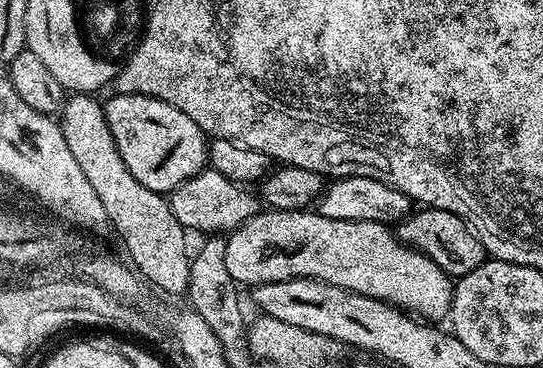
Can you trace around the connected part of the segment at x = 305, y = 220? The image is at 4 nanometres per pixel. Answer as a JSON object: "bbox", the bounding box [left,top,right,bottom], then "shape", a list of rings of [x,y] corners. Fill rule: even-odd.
{"bbox":[226,209,453,323],"shape":[[[265,209],[255,214],[238,230],[227,235],[226,268],[237,284],[245,282],[248,288],[261,286],[264,282],[277,282],[291,278],[317,278],[326,284],[370,296],[379,302],[387,302],[397,310],[407,312],[420,320],[439,323],[439,318],[447,319],[452,309],[453,279],[449,278],[430,256],[418,252],[413,246],[406,246],[389,227],[380,222],[362,220],[330,220],[318,212],[308,210]]]}

